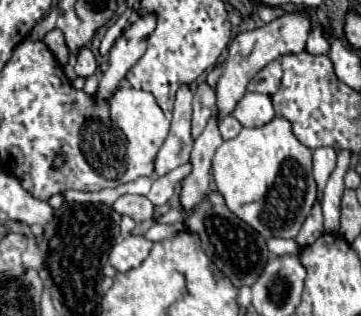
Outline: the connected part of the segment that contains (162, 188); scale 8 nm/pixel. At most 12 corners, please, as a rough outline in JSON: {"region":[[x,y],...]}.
{"region":[[191,162],[157,178],[147,194],[155,206],[167,204]]}

